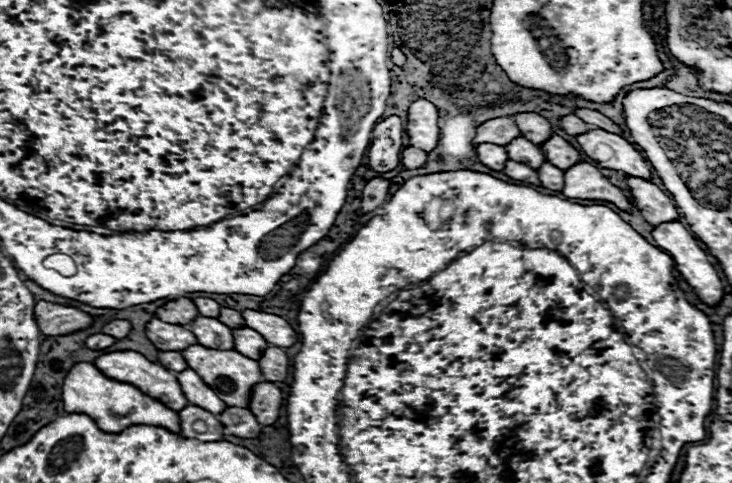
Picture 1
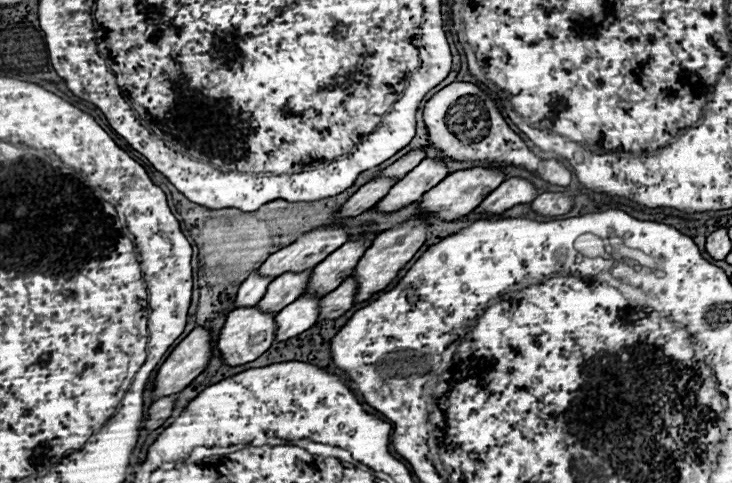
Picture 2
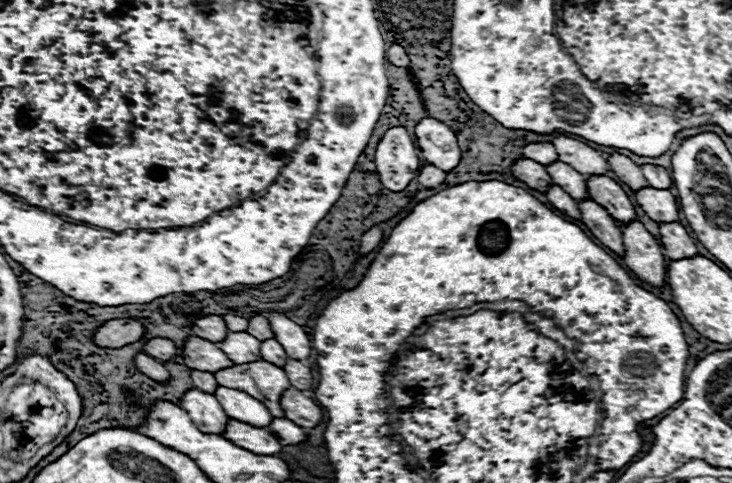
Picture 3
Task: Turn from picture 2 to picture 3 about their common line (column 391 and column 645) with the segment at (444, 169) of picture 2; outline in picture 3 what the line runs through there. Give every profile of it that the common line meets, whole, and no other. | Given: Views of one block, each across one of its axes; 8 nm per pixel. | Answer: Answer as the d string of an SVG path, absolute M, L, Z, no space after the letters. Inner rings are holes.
M644 188L642 192L636 192L636 202L658 224L660 222L678 222L678 206L676 206L676 198L670 194L670 190Z

